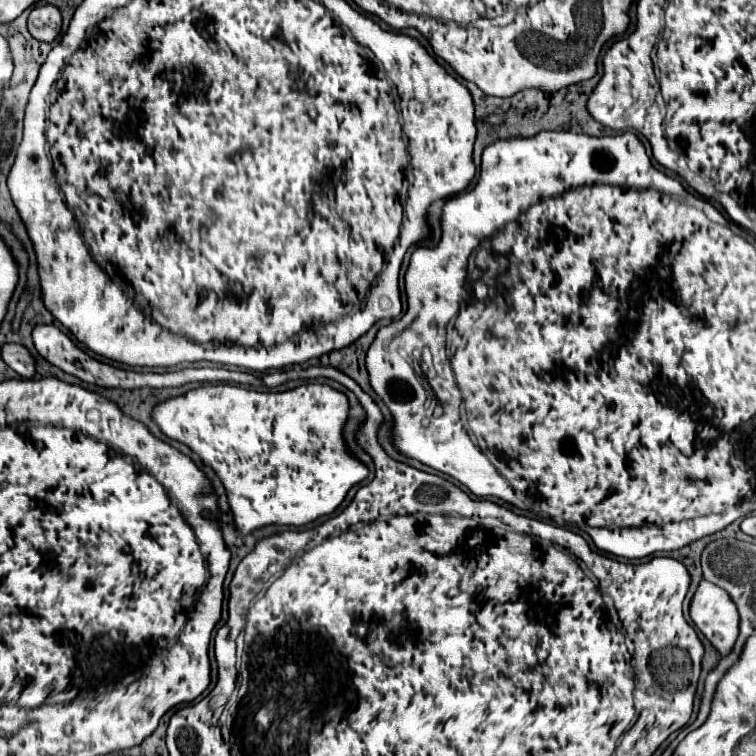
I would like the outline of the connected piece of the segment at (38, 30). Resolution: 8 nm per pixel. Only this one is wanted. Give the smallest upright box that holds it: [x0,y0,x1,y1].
[29,4,61,42]

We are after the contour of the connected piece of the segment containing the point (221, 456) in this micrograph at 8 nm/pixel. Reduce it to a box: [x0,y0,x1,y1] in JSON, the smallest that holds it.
[153,384,367,536]

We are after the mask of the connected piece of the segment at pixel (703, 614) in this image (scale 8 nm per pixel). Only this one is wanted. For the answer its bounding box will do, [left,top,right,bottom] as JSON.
[691,580,739,656]

